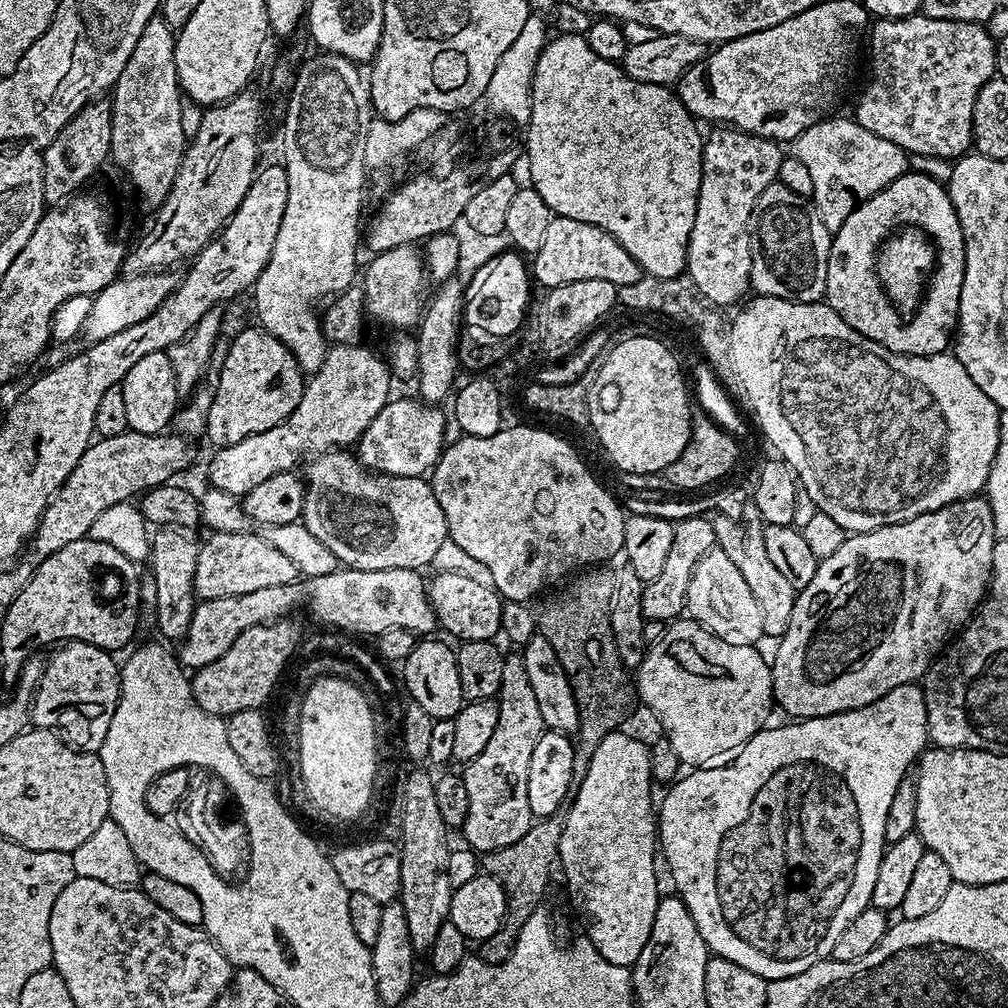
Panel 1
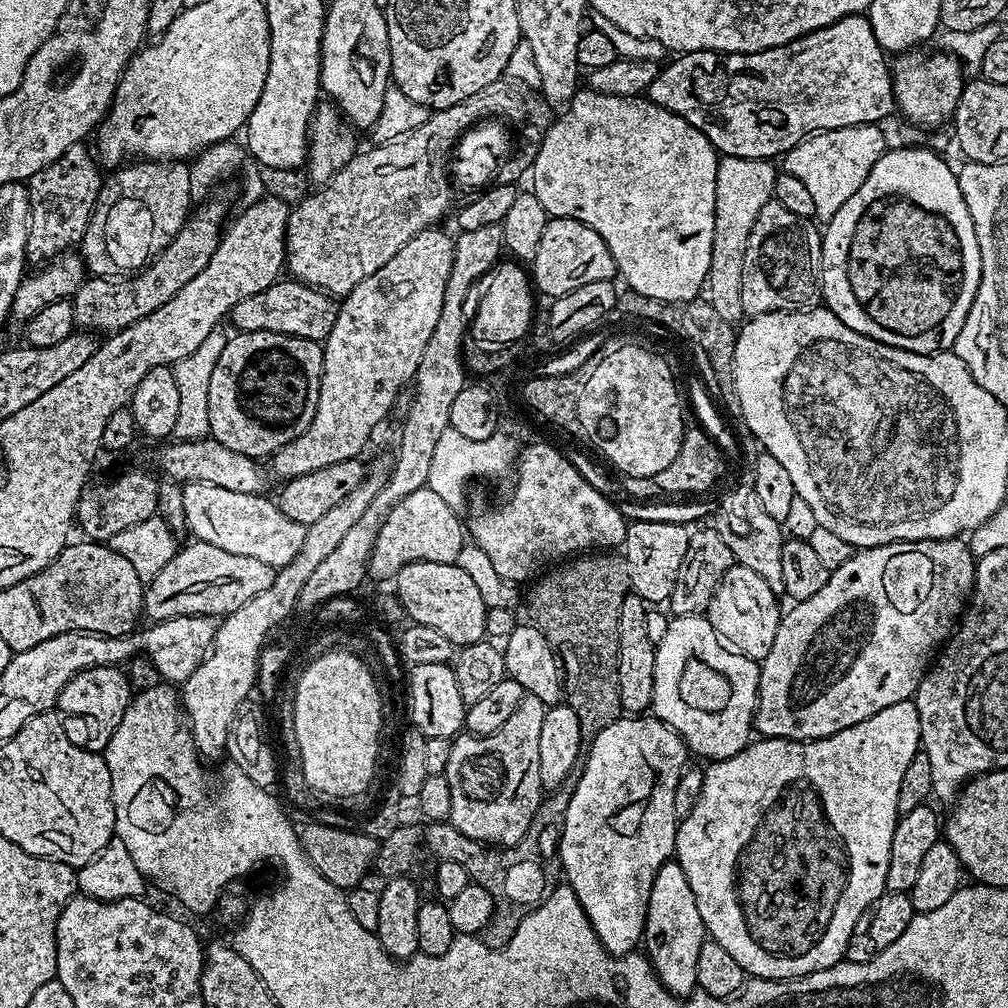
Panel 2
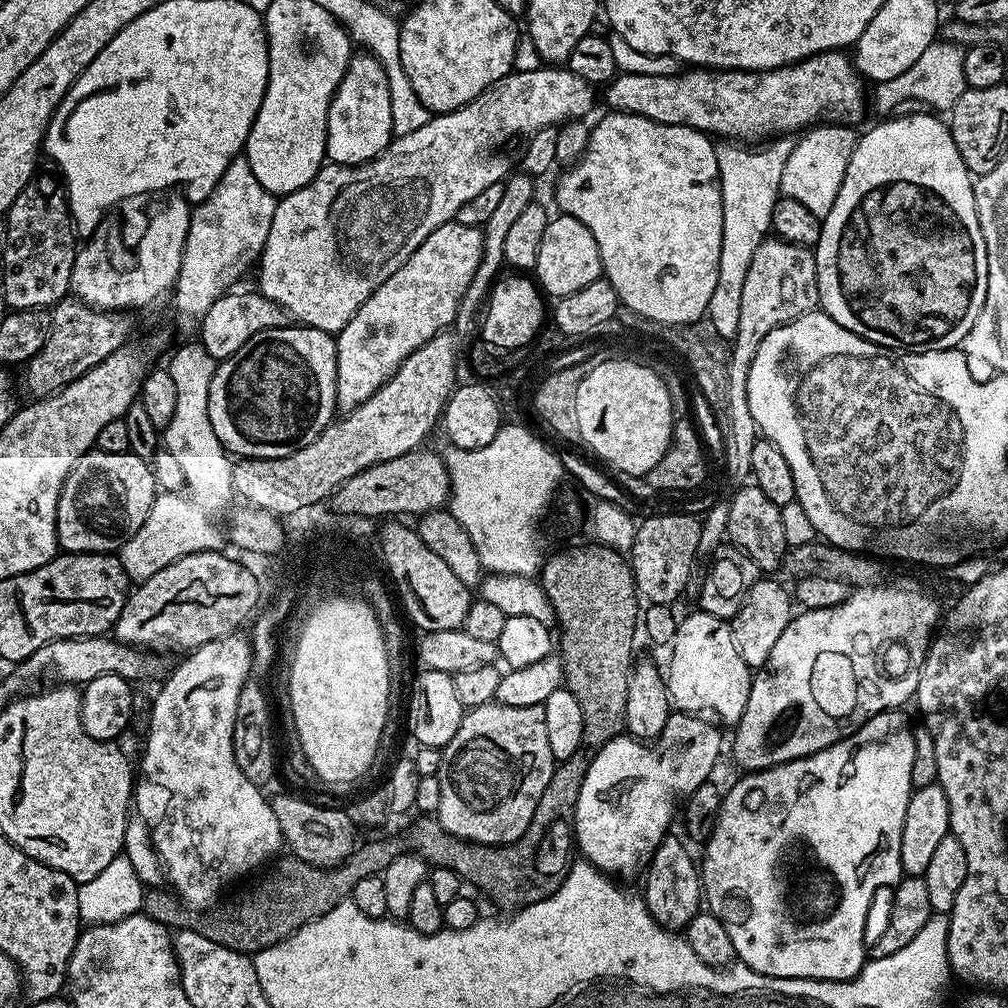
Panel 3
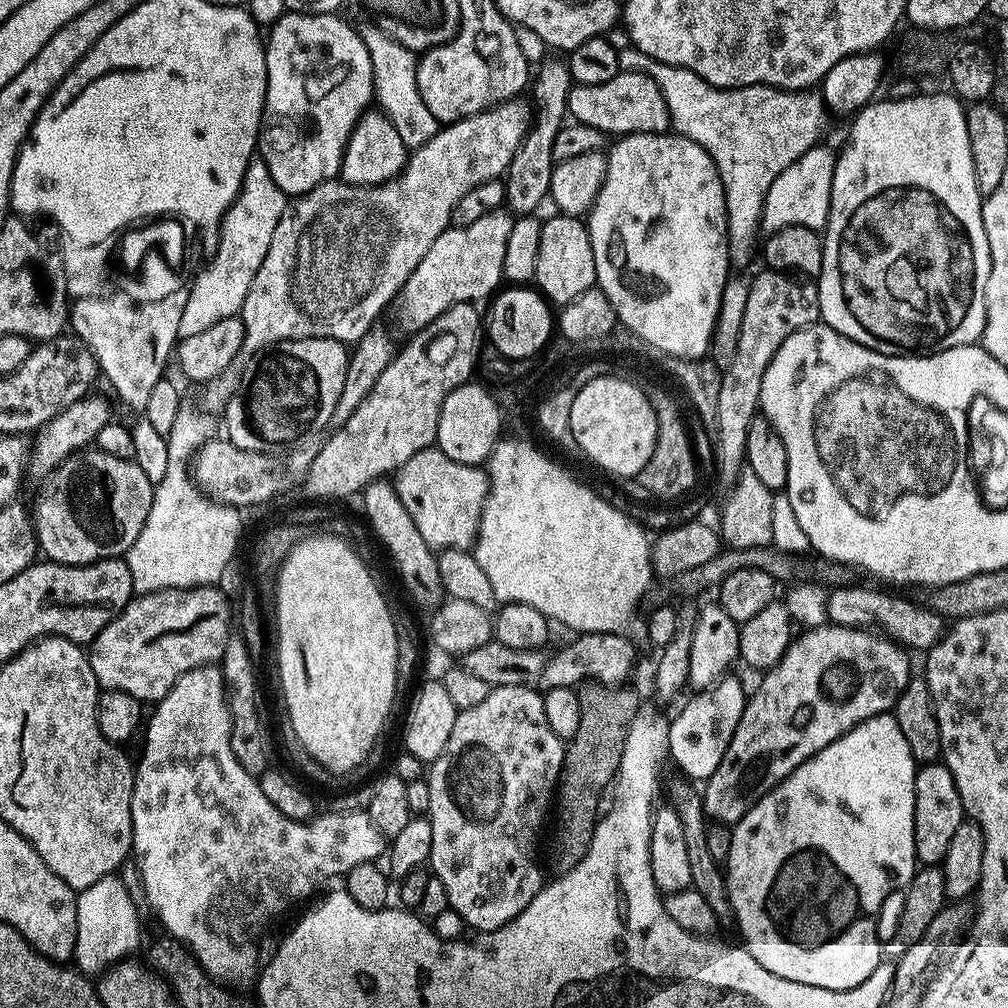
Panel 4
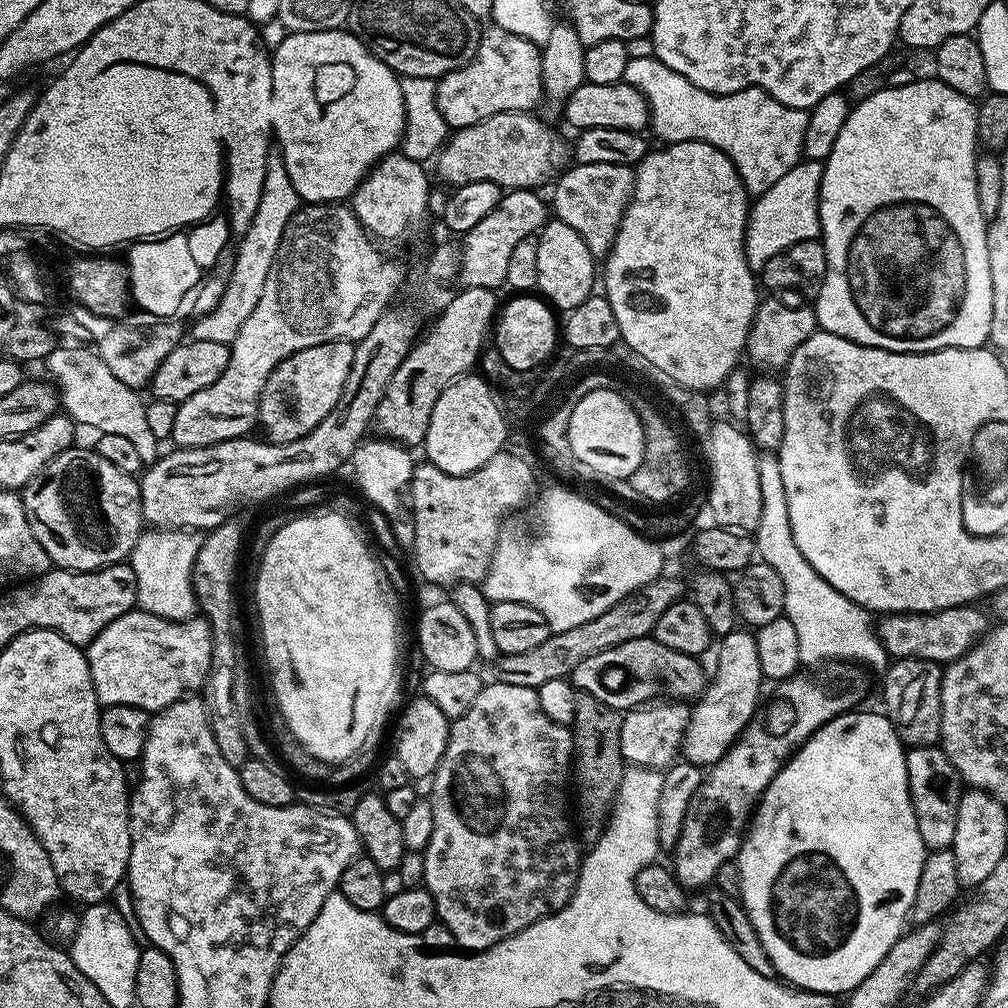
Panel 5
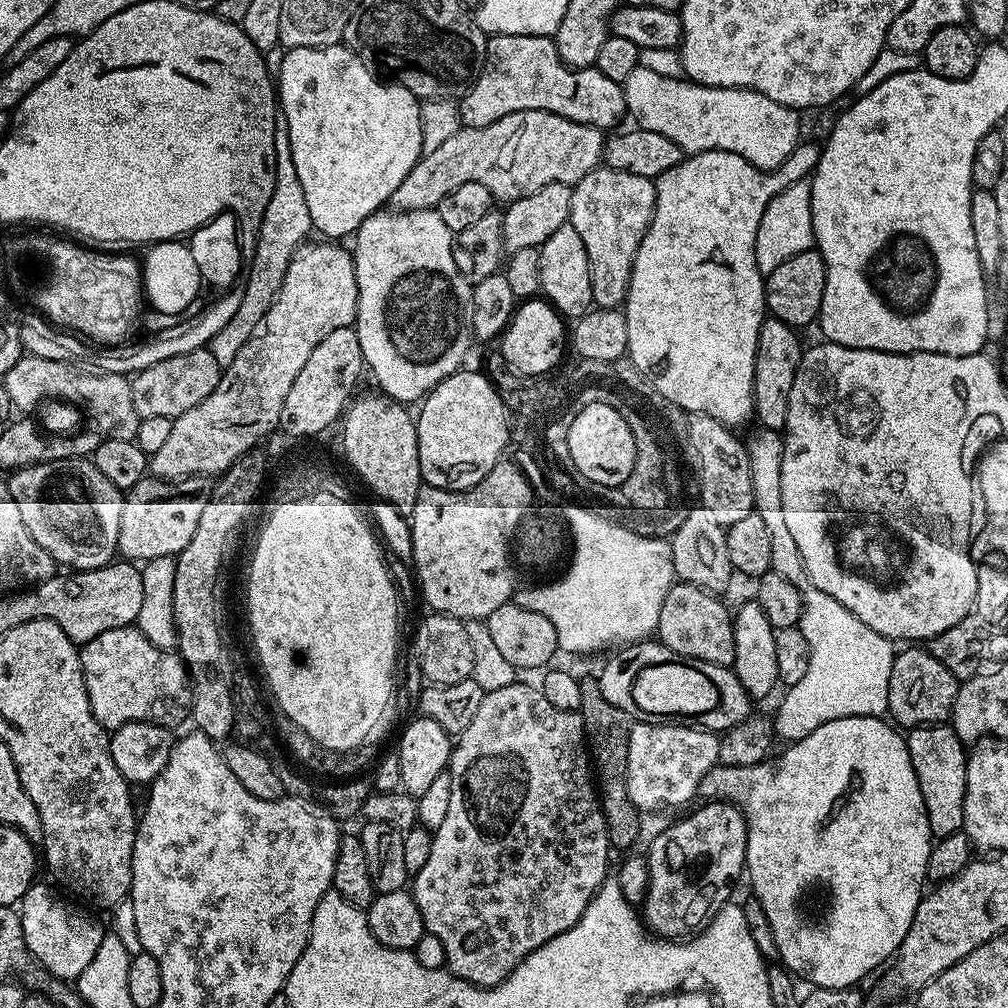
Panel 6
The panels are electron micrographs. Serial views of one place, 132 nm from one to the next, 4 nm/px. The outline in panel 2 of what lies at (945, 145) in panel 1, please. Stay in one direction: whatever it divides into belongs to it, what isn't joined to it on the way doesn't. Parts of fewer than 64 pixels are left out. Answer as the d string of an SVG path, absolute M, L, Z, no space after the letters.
M909 50L901 52L891 61L892 69L892 93L896 99L896 107L899 115L909 120L912 124L918 124L925 130L936 128L939 124L944 124L953 119L956 114L956 107L962 98L962 90L966 83L966 69L961 64L960 59L951 52L935 50L928 53L925 50Z

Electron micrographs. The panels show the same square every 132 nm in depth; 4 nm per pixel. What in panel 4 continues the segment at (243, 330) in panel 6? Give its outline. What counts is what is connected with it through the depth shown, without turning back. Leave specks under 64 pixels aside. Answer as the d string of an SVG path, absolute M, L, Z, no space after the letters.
M259 158L248 161L246 174L242 176L242 186L236 200L229 206L224 219L218 225L220 241L216 244L216 253L212 261L191 277L191 288L186 306L183 307L182 318L178 323L180 340L191 338L201 330L214 326L214 322L222 322L222 318L237 315L246 302L246 294L250 294L250 282L254 282L254 274L258 274L258 266L262 266L262 258L266 258L266 250L270 250L270 238L274 238L274 229L278 227L278 218L282 218L282 210L286 210L289 197L285 196L278 182L270 178L270 170L266 170L266 162Z

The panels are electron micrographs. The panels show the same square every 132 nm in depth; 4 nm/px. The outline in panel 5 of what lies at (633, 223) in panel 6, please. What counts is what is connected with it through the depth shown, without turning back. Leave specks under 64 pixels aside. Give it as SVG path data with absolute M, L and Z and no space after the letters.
M590 162L589 164L573 163L565 167L564 171L555 177L556 189L550 195L550 208L555 219L566 222L578 234L582 234L582 242L590 246L590 254L594 258L607 257L608 251L612 249L614 238L620 229L620 223L624 217L624 211L628 208L628 202L632 198L632 182L634 172L626 166L610 166L610 162Z

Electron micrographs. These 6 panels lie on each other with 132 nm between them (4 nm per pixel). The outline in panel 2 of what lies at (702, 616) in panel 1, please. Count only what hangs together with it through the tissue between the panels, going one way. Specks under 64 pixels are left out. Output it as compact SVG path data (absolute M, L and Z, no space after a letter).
M736 564L718 582L714 590L714 598L708 603L707 617L716 635L732 649L741 652L746 658L762 662L766 654L770 654L770 646L774 646L774 634L778 634L782 607L778 594L766 586L766 581L754 570Z

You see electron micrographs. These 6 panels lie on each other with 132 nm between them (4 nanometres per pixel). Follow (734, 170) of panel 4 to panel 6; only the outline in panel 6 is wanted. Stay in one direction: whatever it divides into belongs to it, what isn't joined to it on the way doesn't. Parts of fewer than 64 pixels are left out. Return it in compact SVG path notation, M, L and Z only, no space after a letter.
M641 67L635 68L630 74L630 78L626 78L626 82L622 87L624 90L624 107L627 115L629 117L633 116L636 119L633 121L639 127L645 128L646 130L654 130L654 134L663 134L665 138L670 138L670 142L678 142L678 146L686 154L705 152L706 150L726 150L730 154L742 154L742 158L746 158L746 162L758 166L764 172L772 172L778 166L782 166L782 162L786 162L786 158L790 158L790 154L802 140L802 136L800 136L801 113L797 109L782 106L778 102L774 102L774 98L766 98L766 94L758 94L749 88L711 88L705 84L694 84L687 78L658 74L655 70L646 70Z

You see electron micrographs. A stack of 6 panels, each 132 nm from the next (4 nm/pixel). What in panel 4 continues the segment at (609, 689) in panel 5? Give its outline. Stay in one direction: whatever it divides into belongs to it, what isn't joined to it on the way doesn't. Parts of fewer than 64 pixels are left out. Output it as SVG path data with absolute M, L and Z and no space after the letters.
M586 632L577 635L565 648L549 655L538 679L541 689L576 688L585 682L623 685L636 664L637 645L619 632Z

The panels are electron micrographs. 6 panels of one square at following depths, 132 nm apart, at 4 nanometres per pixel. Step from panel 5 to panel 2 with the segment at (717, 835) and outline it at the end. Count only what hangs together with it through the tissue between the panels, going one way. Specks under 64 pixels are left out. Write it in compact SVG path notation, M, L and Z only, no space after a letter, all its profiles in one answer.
M963 539L951 540L899 540L893 544L883 544L873 548L862 548L851 553L849 560L833 567L829 580L818 594L806 598L800 603L793 603L780 617L778 634L774 634L774 646L770 654L760 664L760 693L756 699L756 719L754 728L761 737L782 738L783 740L821 740L838 730L846 730L858 722L866 722L878 710L894 706L894 702L913 699L920 679L934 659L934 653L947 641L954 625L959 621L971 595L972 584L976 581L976 561L967 543Z

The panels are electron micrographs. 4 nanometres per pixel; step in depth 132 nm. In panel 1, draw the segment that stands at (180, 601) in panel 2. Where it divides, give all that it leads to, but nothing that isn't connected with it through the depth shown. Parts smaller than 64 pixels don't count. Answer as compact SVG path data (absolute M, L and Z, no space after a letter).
M252 530L242 532L212 532L209 540L199 545L197 569L193 586L200 600L226 598L238 594L254 594L266 586L286 586L297 583L298 573L294 562L272 544L267 535L255 536Z

